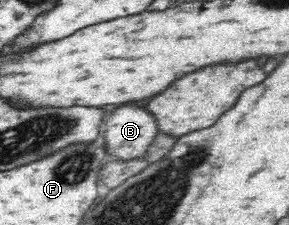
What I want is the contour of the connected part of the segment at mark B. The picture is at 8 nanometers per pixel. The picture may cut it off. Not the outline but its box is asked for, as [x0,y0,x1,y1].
[105,104,159,162]

